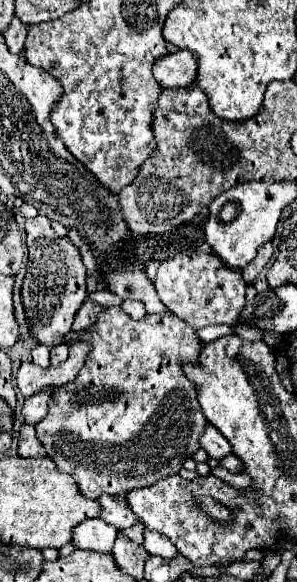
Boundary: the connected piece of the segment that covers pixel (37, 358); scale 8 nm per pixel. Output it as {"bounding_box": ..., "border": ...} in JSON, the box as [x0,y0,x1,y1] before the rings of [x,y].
{"bounding_box":[32,344,50,368],"border":[[[38,344],[32,350],[32,362],[40,368],[50,368],[50,346],[46,344]]]}

